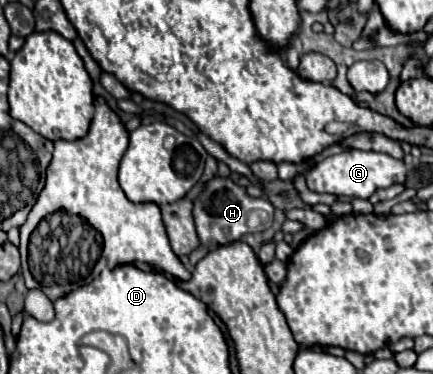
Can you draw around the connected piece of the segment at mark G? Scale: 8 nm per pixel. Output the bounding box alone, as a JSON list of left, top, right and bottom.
[305,149,407,199]

